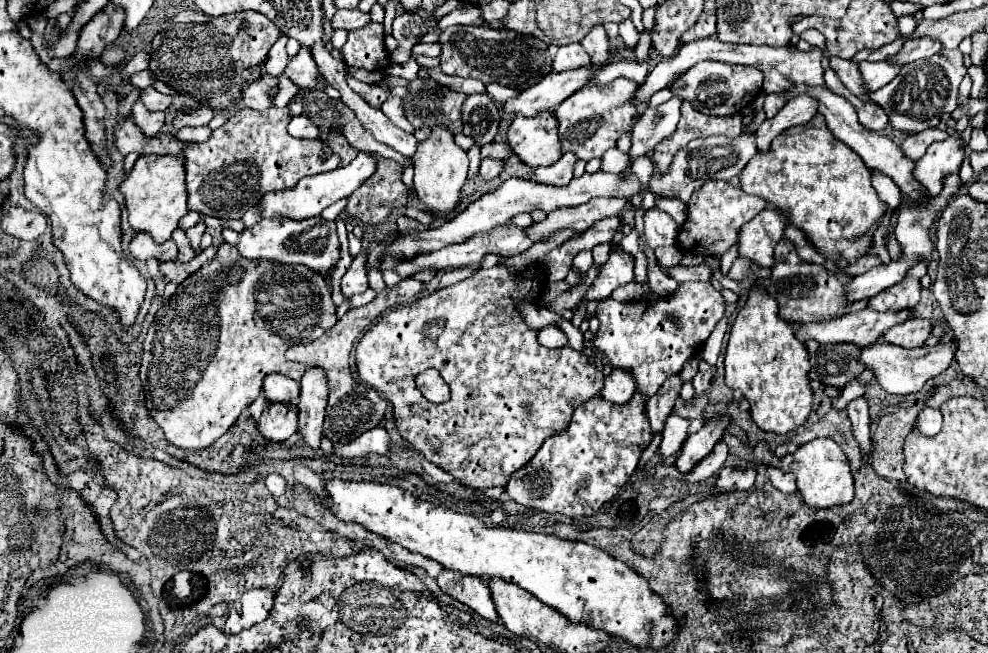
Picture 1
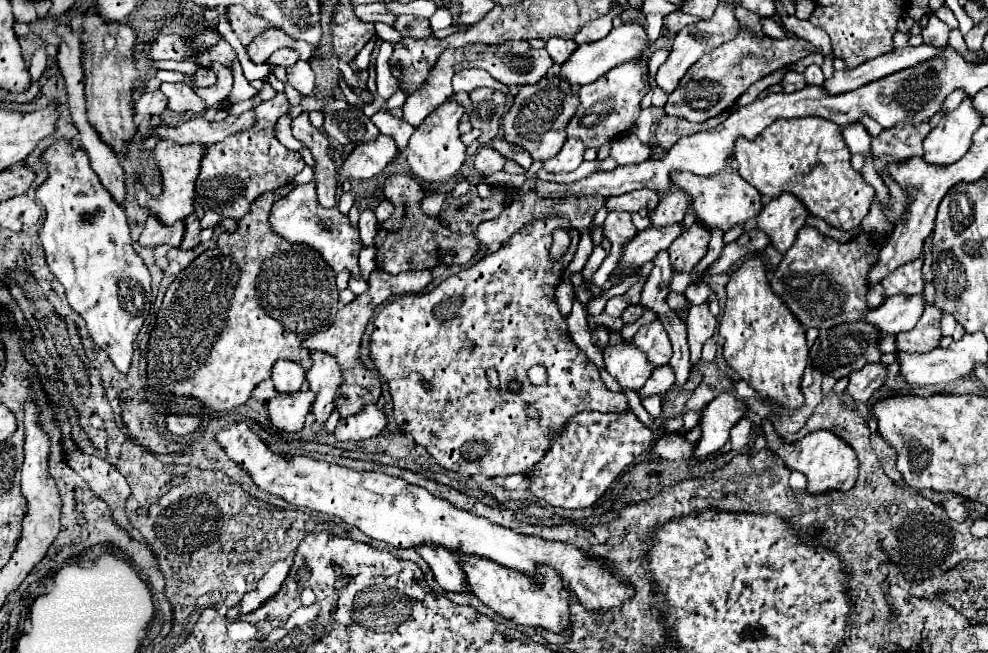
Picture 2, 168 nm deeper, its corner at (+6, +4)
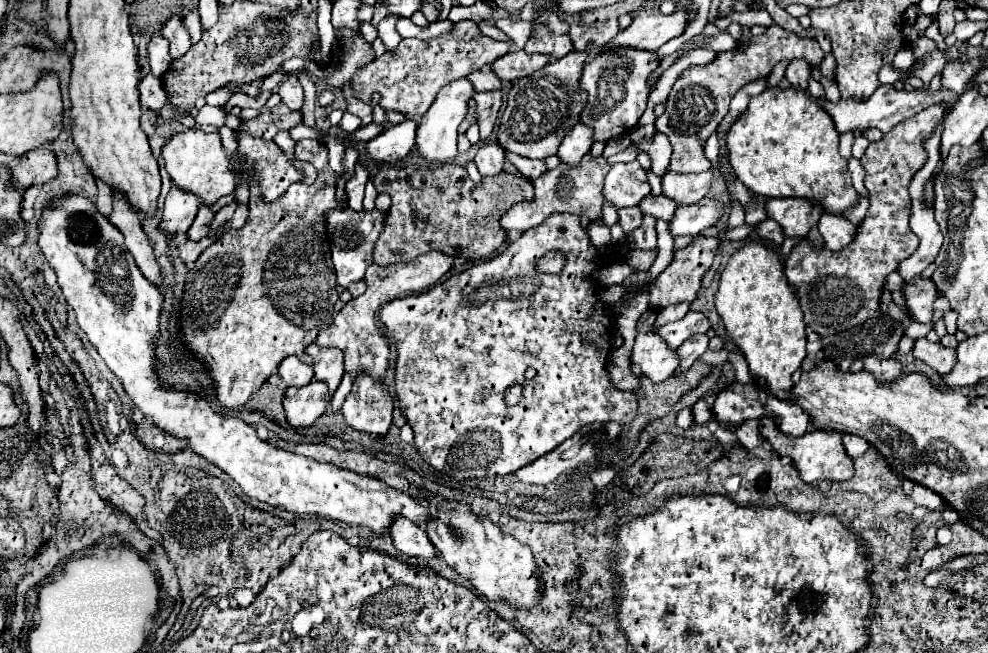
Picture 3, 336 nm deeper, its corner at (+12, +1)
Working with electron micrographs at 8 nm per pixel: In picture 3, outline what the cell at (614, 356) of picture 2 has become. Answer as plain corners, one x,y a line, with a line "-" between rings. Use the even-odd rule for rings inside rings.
640,332
636,336
630,362
634,368
640,370
642,376
652,380
654,384
670,378
678,366
676,352
674,350
670,352
666,342
654,332
646,332
646,334

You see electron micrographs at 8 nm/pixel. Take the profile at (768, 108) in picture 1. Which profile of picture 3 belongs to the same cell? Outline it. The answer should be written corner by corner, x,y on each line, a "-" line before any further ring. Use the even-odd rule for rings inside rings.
792,60
786,68
786,80
798,90
808,88
808,76
810,76
810,66
806,60

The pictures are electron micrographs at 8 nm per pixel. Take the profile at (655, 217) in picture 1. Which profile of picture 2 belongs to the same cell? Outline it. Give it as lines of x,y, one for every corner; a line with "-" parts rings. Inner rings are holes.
676,187
670,189
668,193
662,195
658,207
654,209
654,215
650,217
652,227
664,227
664,225
672,225
676,221
682,221
688,207
690,207
688,203
690,203
690,199
682,189
676,189

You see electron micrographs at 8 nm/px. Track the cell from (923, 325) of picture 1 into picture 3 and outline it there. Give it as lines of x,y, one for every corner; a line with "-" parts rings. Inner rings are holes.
926,338
914,340
912,354
914,354
914,358
918,358
924,364
938,370
940,374
950,372
950,368
954,366
954,350
948,350
940,342
930,342

